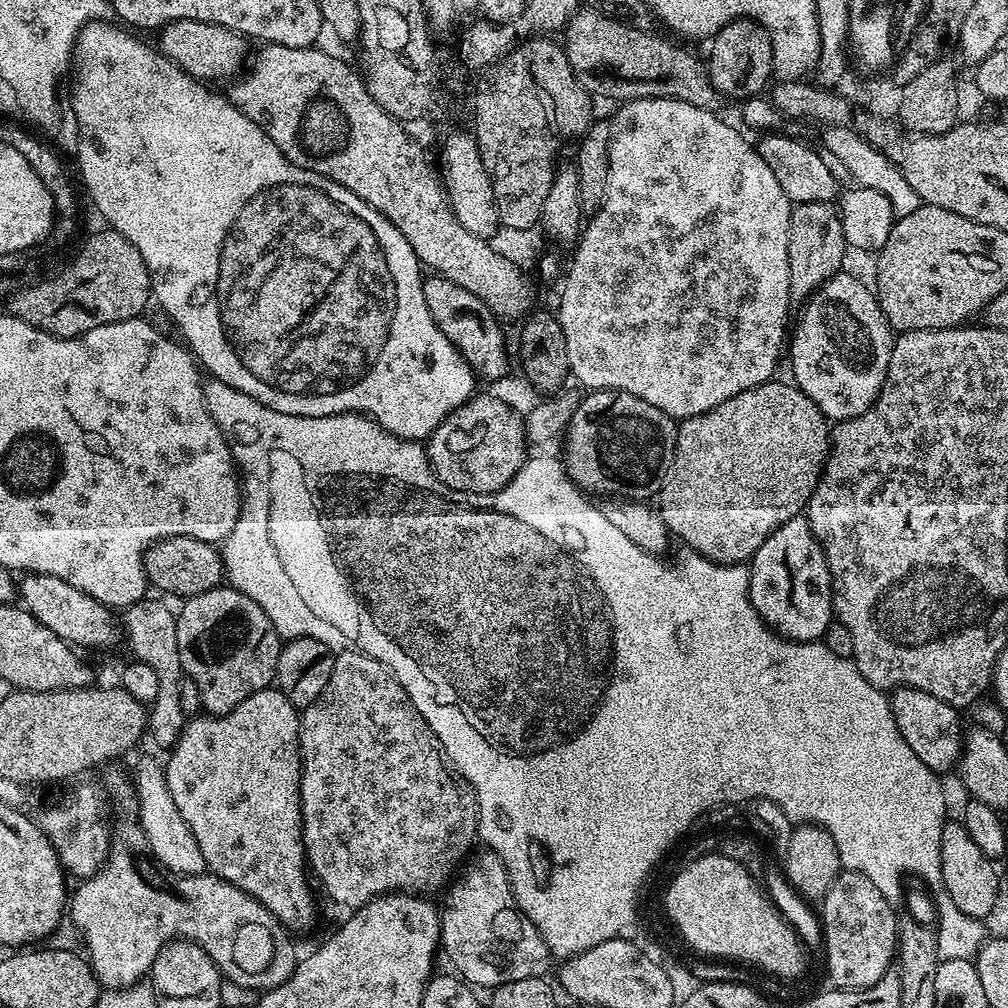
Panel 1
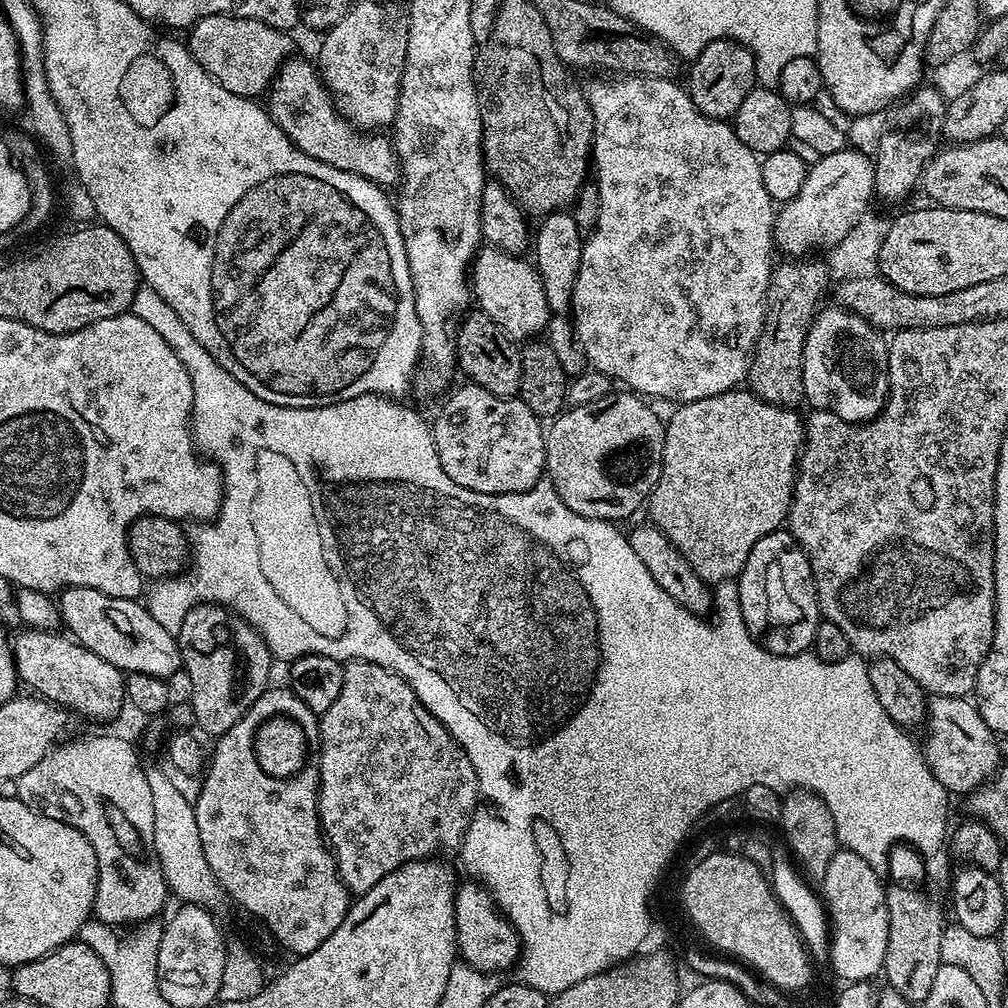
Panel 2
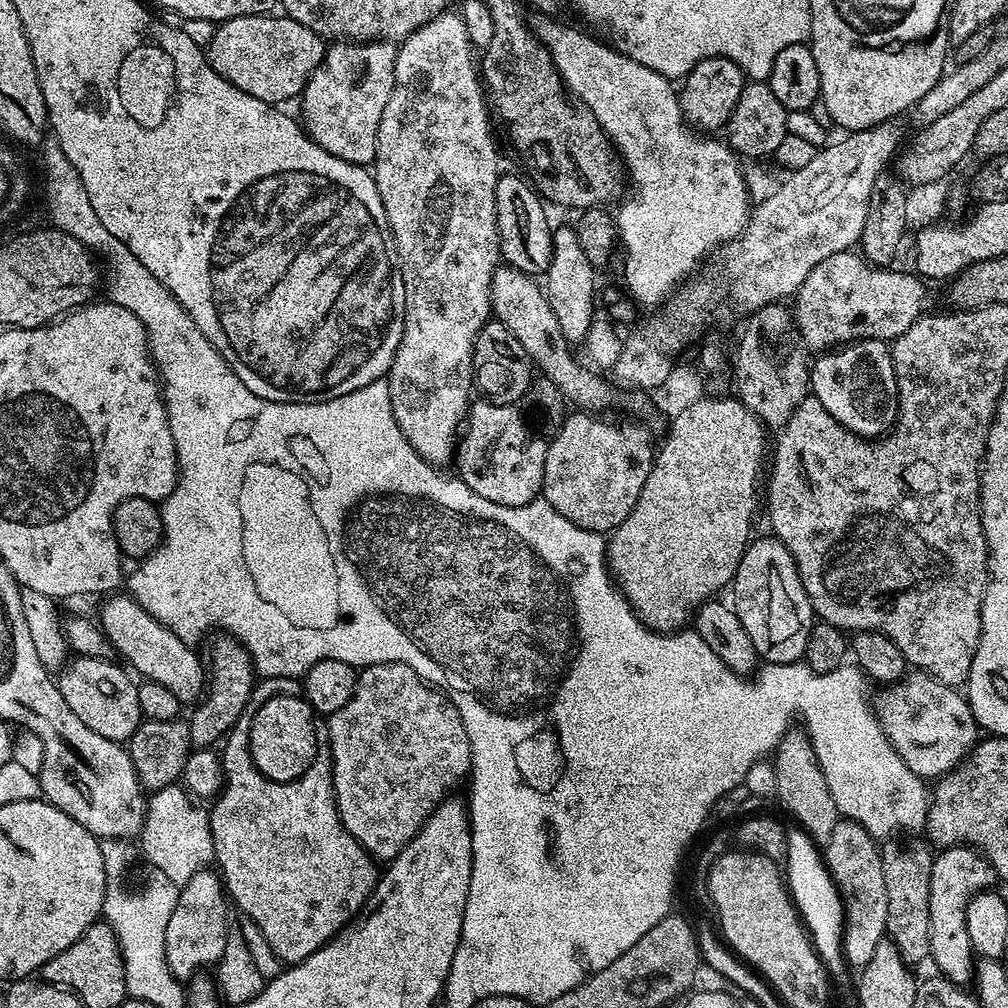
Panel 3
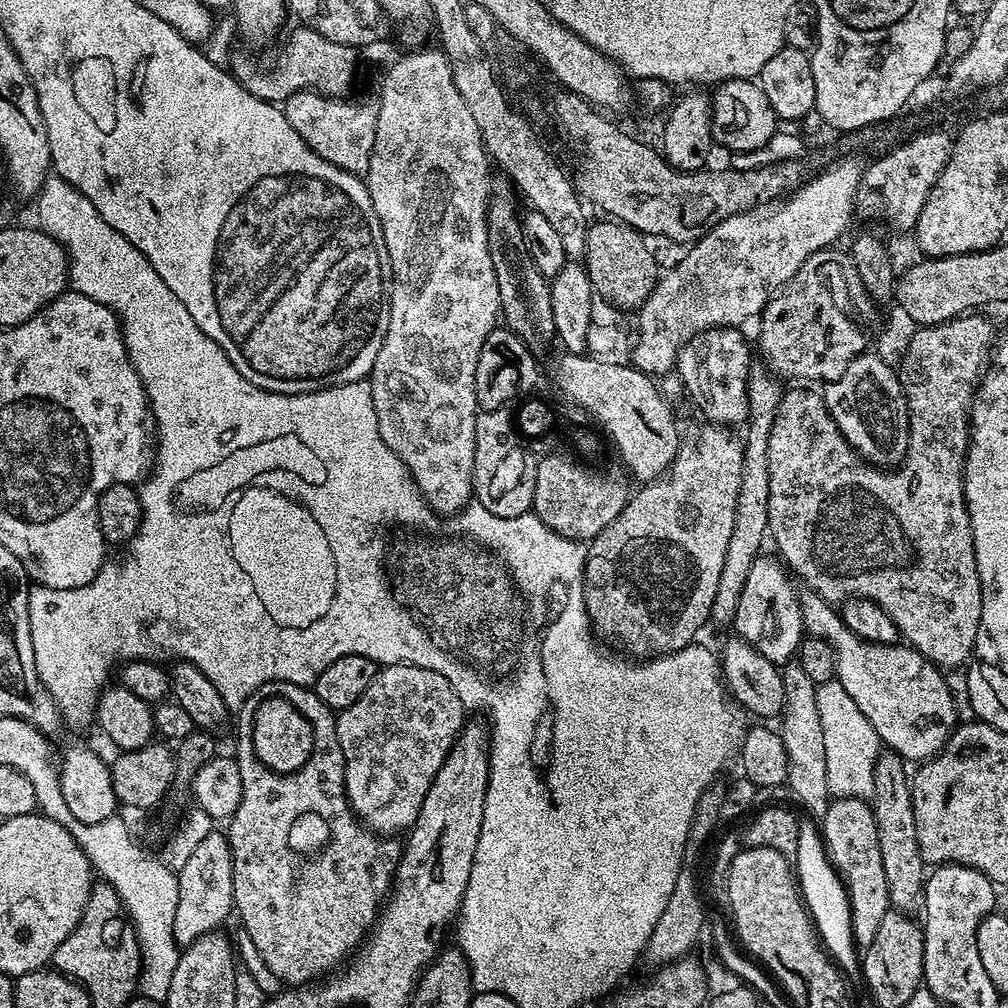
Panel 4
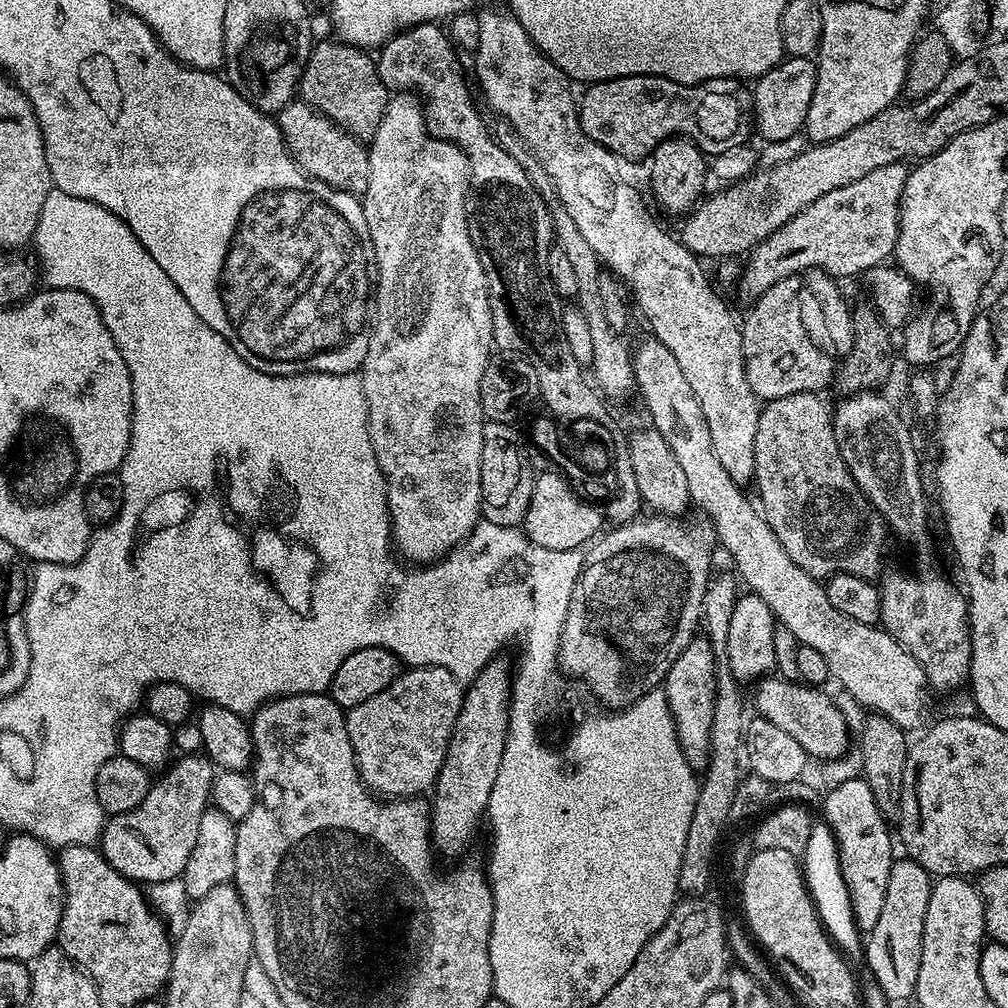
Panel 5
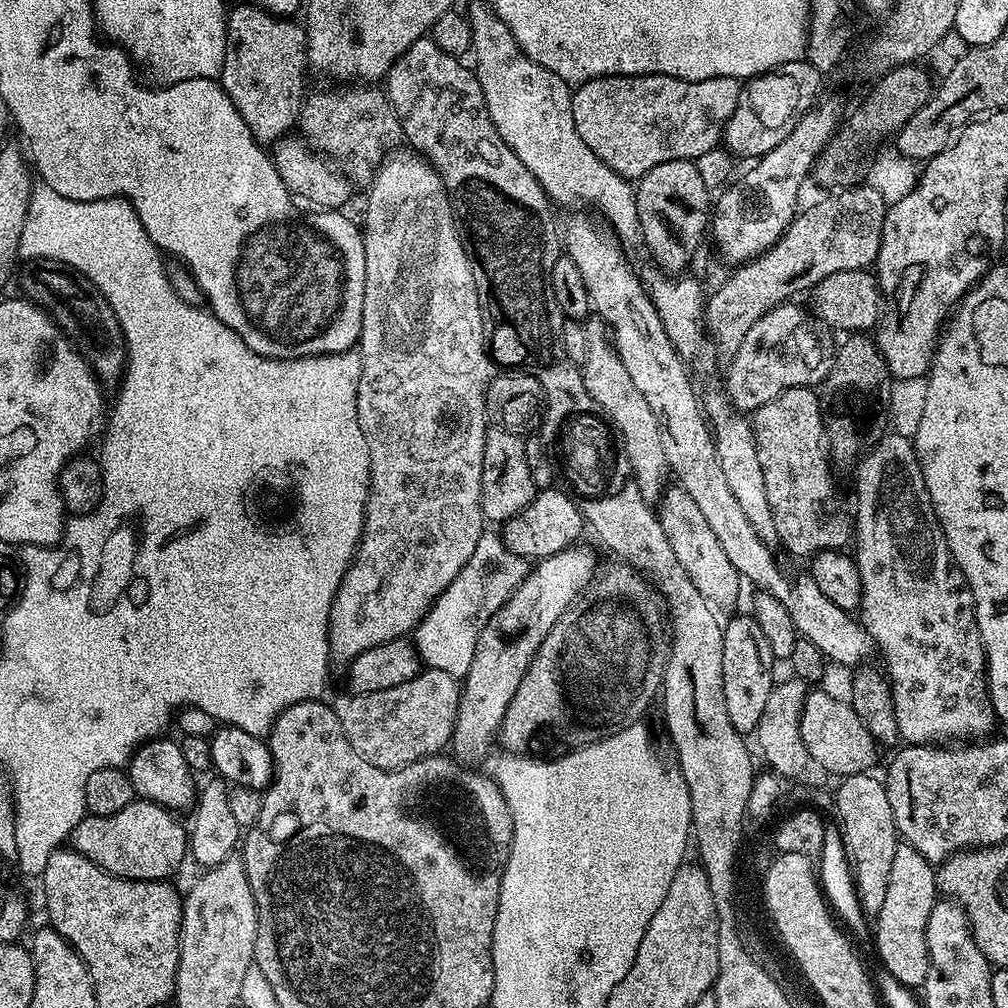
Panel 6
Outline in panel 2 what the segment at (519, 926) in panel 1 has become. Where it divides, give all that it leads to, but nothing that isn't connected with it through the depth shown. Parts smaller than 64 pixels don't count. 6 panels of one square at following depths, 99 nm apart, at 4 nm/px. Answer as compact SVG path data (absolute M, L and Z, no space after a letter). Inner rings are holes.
M479 882L461 883L456 890L456 946L463 963L493 974L517 963L522 951L520 934L497 908L492 895Z

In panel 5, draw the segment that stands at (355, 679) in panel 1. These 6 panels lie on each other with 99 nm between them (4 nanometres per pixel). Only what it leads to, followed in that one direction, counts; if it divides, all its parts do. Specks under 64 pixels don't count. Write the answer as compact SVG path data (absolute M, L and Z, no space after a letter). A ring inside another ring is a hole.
M409 667L386 690L347 709L346 734L365 788L384 798L427 793L440 773L464 689L450 670Z

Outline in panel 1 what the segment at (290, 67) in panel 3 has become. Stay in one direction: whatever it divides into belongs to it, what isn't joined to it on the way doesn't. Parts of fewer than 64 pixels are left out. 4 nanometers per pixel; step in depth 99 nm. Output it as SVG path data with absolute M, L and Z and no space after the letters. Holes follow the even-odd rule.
M175 20L159 29L158 36L160 36L159 52L166 59L173 60L195 80L201 82L212 82L212 79L224 80L227 76L235 77L245 67L244 55L248 52L247 46L244 45L247 44L245 37L239 36L226 26L197 20Z

